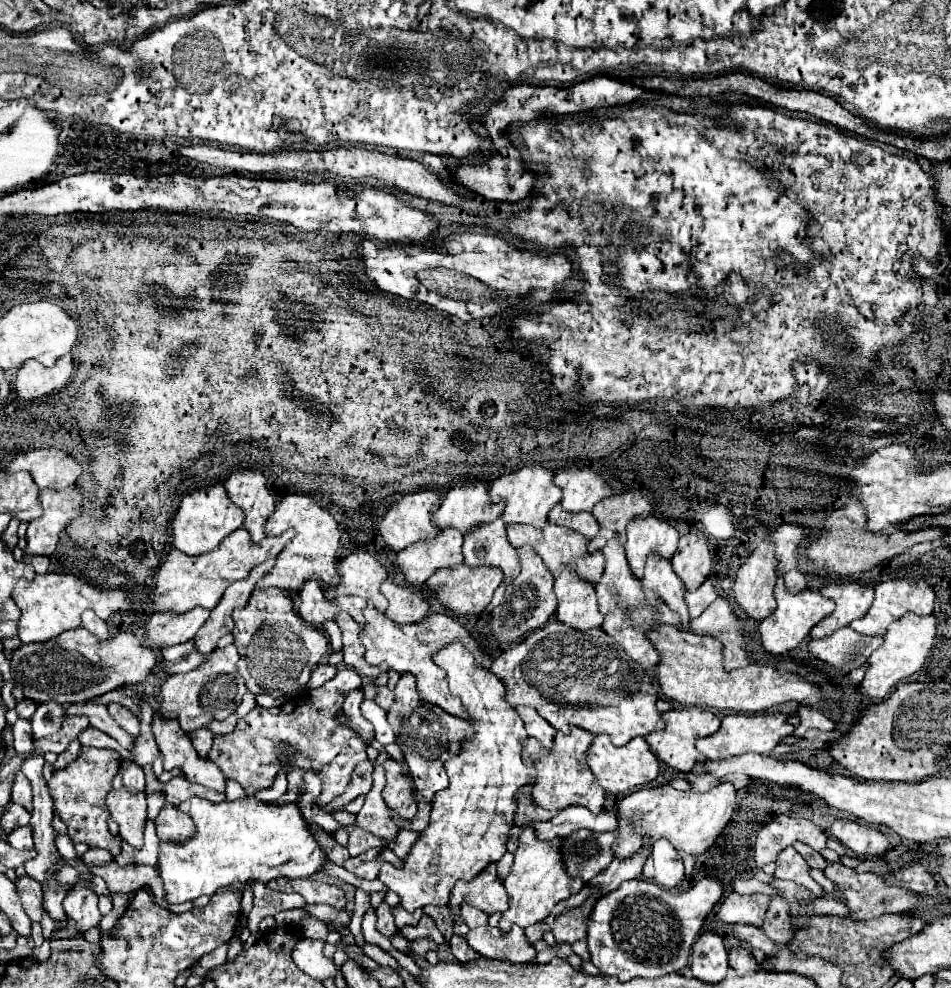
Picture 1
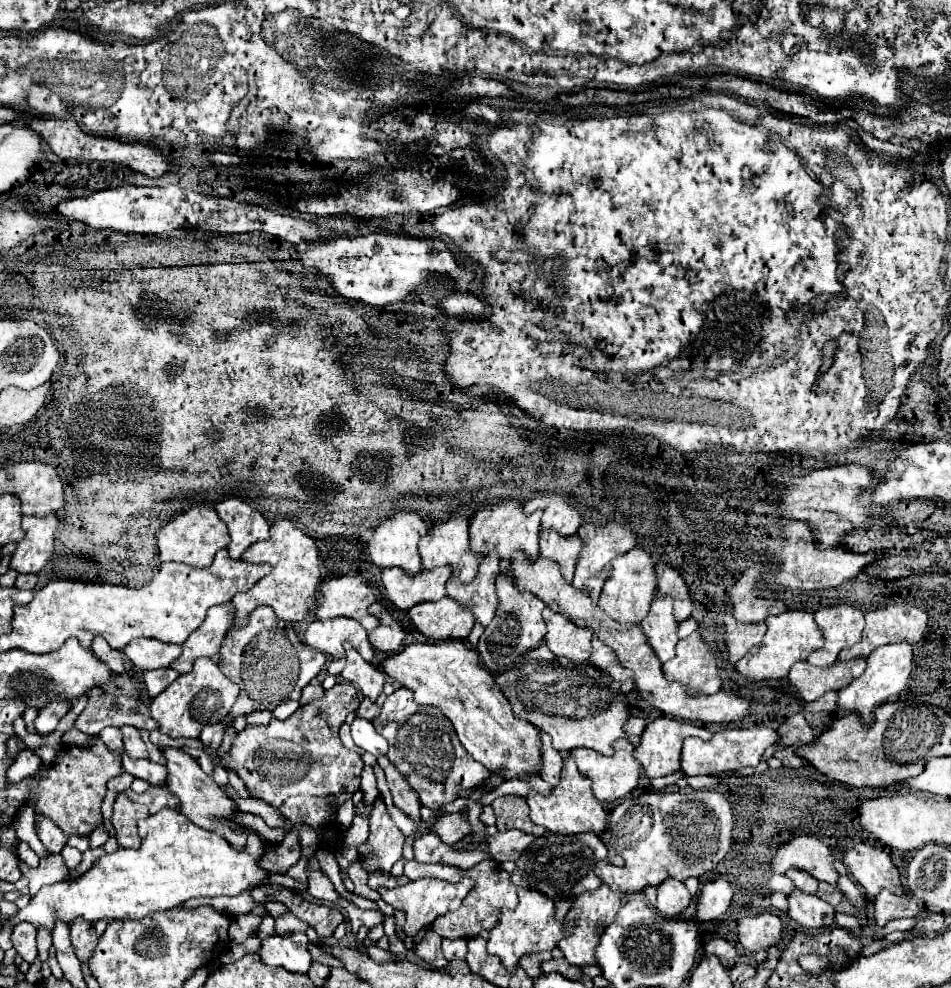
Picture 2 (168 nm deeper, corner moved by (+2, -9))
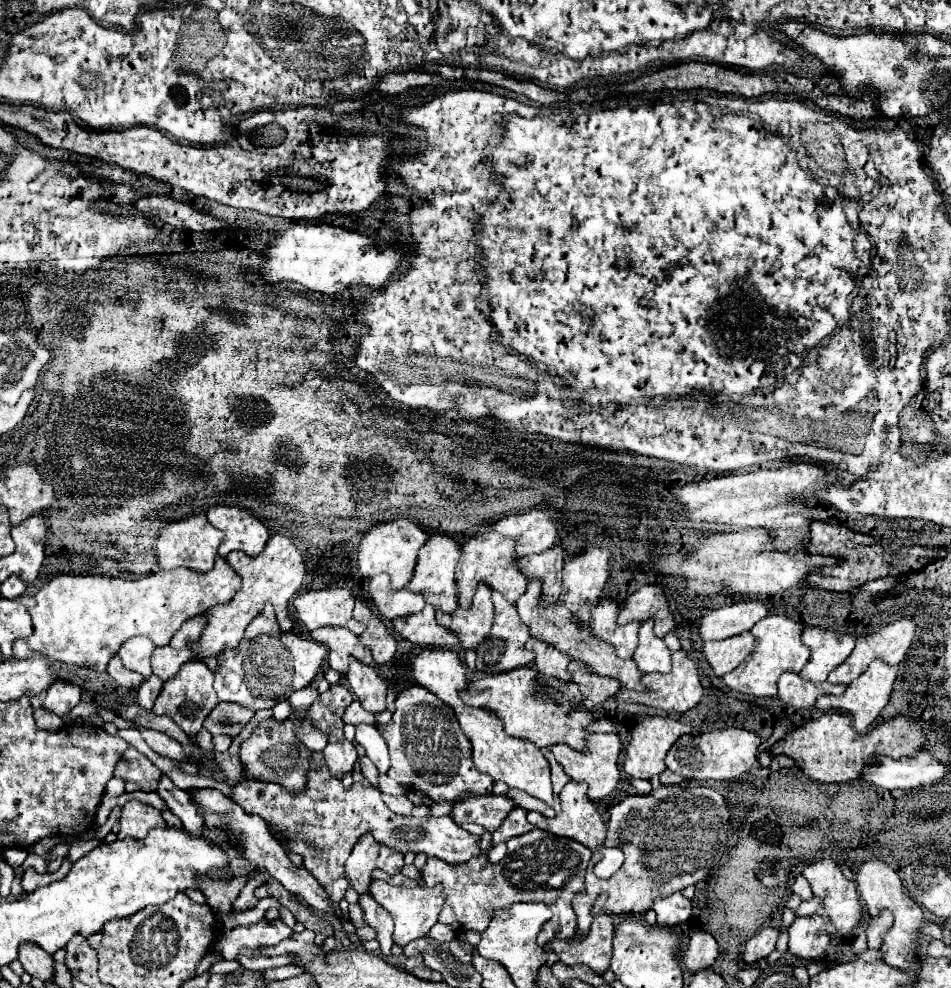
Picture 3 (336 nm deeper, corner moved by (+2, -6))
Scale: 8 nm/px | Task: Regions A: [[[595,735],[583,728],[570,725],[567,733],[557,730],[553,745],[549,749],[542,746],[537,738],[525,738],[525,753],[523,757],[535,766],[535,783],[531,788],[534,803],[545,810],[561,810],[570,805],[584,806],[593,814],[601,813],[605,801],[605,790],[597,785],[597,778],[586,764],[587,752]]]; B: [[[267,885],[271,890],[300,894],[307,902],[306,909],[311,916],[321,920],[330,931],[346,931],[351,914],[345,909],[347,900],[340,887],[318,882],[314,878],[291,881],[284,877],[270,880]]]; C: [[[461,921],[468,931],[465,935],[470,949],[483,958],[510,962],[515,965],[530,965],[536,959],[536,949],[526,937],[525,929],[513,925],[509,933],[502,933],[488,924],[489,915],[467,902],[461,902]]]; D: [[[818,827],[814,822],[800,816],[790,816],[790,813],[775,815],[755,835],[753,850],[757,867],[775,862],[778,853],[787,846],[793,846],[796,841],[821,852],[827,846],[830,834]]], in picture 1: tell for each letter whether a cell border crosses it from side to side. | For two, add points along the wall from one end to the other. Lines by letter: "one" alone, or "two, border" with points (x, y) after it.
A: one
B: two, border (307, 905), (326, 904), (344, 909)
C: one
D: one

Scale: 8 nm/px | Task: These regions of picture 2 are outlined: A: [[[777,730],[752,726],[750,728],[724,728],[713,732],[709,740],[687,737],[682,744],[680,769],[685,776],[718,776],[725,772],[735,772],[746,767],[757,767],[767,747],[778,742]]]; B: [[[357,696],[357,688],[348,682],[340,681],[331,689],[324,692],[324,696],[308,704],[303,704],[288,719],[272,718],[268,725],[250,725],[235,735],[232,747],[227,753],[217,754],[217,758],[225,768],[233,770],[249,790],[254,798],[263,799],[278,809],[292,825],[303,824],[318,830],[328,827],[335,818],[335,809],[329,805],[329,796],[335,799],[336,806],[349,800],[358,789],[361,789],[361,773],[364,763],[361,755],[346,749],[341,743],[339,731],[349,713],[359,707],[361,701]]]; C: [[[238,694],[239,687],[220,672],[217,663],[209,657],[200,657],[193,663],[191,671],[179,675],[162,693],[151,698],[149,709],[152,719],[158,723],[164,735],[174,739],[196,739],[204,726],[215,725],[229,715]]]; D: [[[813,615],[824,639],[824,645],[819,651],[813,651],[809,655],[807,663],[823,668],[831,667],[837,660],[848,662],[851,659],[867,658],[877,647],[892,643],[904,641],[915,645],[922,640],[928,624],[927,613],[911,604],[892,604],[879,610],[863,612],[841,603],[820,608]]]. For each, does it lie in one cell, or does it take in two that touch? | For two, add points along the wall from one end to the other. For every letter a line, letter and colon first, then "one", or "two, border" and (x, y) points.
A: one
B: one
C: one
D: two, border (865, 612), (864, 626), (860, 639), (852, 646), (845, 647), (837, 655), (837, 659)

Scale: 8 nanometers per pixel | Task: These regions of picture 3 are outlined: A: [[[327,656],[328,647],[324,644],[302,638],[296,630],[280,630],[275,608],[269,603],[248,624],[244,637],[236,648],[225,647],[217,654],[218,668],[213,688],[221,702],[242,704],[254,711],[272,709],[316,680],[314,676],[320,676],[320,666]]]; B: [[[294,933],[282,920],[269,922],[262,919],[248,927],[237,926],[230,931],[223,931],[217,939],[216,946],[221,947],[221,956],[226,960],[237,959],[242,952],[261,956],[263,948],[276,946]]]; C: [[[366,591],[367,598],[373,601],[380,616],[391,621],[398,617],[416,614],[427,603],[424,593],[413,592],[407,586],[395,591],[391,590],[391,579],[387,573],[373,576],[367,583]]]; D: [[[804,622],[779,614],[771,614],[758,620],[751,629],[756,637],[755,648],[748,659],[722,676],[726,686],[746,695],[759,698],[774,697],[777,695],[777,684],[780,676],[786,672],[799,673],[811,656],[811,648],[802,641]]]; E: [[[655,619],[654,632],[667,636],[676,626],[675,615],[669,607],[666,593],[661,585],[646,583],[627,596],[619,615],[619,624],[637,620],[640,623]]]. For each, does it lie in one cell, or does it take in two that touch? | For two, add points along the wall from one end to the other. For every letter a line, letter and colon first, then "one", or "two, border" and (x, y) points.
A: one
B: one
C: one
D: one
E: one

